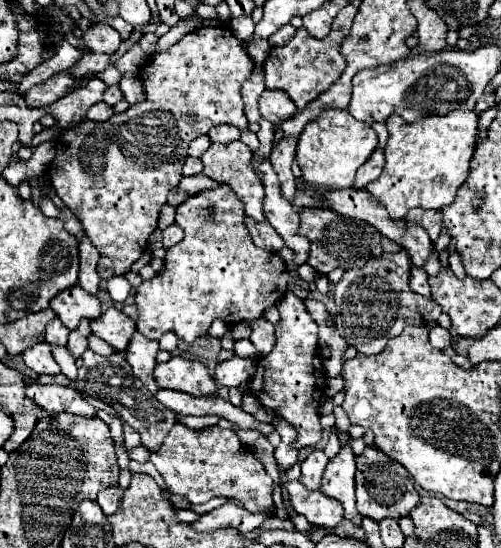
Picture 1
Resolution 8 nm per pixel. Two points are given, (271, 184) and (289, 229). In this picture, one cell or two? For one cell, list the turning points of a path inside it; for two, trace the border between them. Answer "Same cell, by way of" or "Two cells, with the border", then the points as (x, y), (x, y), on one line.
Same cell, by way of (277, 208)

